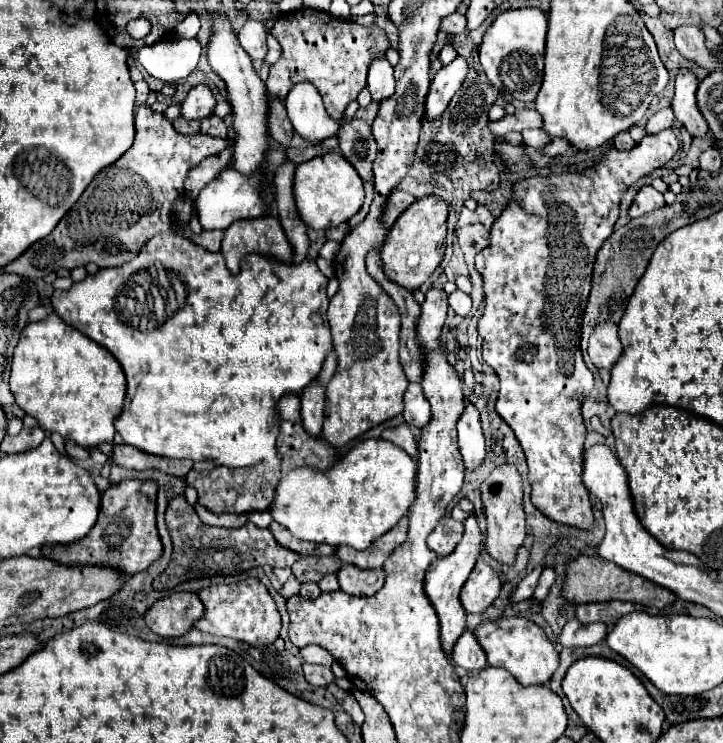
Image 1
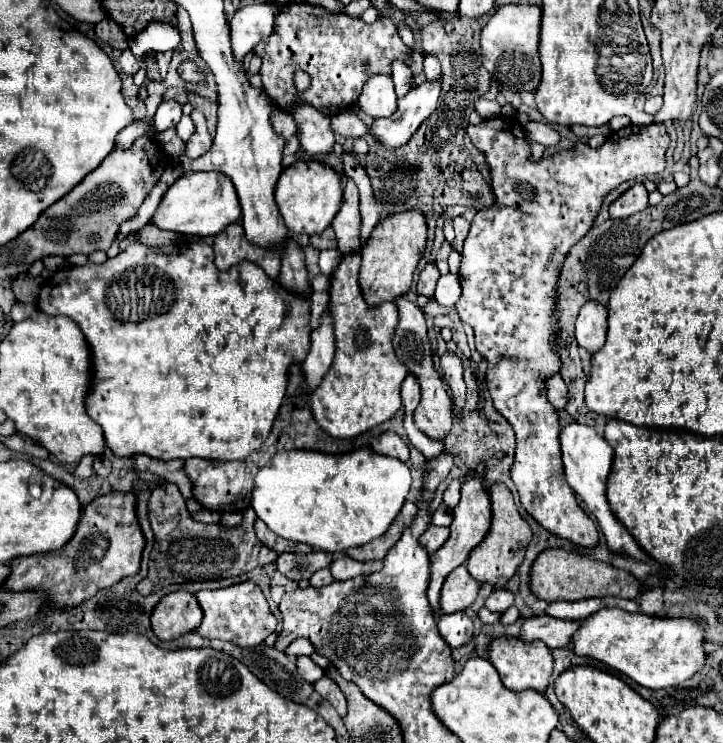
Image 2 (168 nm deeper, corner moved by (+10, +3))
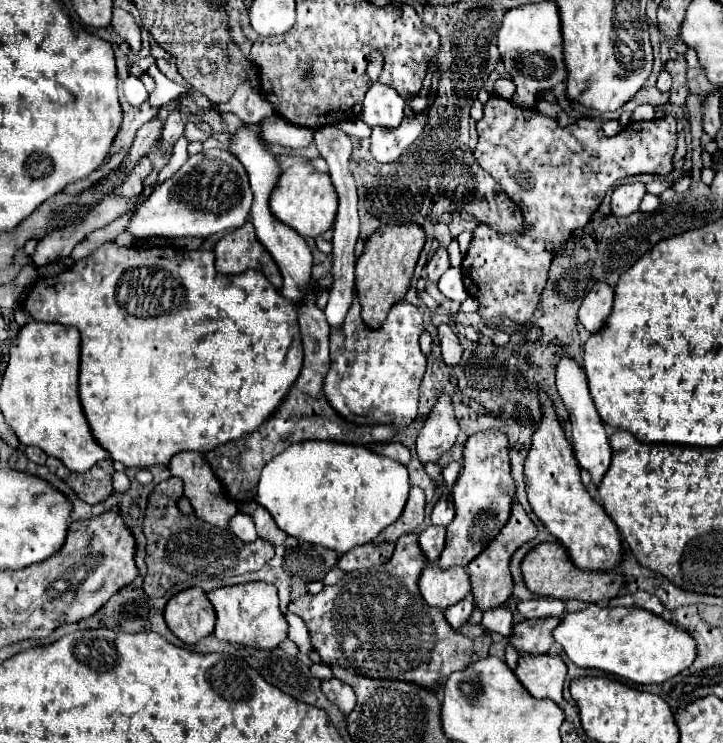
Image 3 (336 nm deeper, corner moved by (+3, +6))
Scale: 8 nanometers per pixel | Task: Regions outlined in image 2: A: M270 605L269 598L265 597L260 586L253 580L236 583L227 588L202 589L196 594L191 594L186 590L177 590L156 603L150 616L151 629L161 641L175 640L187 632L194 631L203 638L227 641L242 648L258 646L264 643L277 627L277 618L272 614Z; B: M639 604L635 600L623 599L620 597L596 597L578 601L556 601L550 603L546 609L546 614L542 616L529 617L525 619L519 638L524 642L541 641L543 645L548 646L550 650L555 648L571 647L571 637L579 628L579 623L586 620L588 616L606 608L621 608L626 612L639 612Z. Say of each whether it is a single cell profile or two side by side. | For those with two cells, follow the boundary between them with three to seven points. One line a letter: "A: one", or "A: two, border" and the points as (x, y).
A: two, border (195, 594), (202, 617), (201, 622), (192, 630)
B: two, border (545, 614), (562, 619), (579, 622)

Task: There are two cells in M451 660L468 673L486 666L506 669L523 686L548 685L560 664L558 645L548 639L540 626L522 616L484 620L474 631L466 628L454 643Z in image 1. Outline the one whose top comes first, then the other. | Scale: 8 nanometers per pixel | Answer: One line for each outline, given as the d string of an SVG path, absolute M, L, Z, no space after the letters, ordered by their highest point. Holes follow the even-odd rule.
M522 616L501 617L497 621L484 620L473 632L486 653L488 666L506 669L520 685L548 685L552 675L558 669L560 664L558 645L548 639L545 631L540 626Z
M466 628L454 643L451 652L452 664L463 667L468 673L475 673L488 666L487 656L475 634Z

